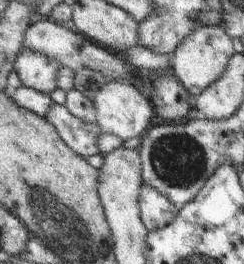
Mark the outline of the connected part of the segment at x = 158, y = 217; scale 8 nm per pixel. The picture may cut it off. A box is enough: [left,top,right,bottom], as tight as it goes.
[138,182,180,231]

